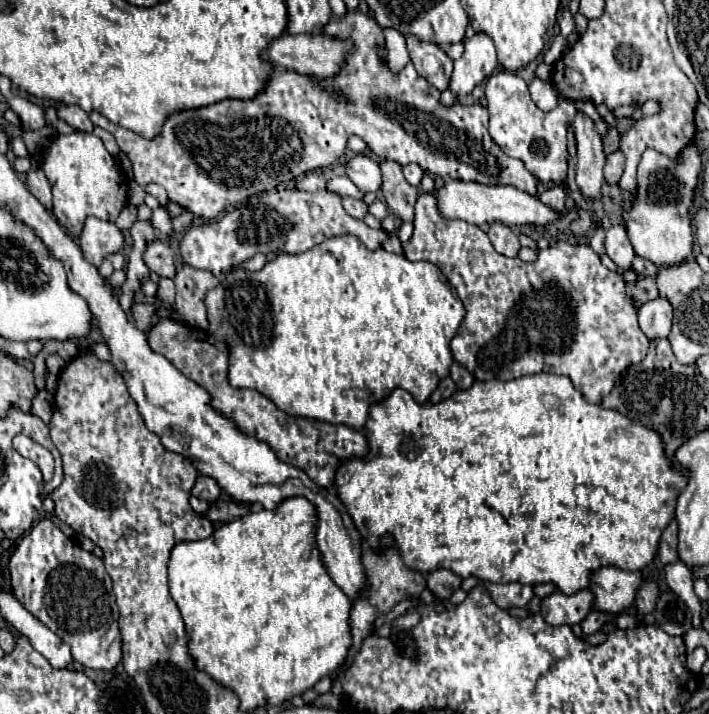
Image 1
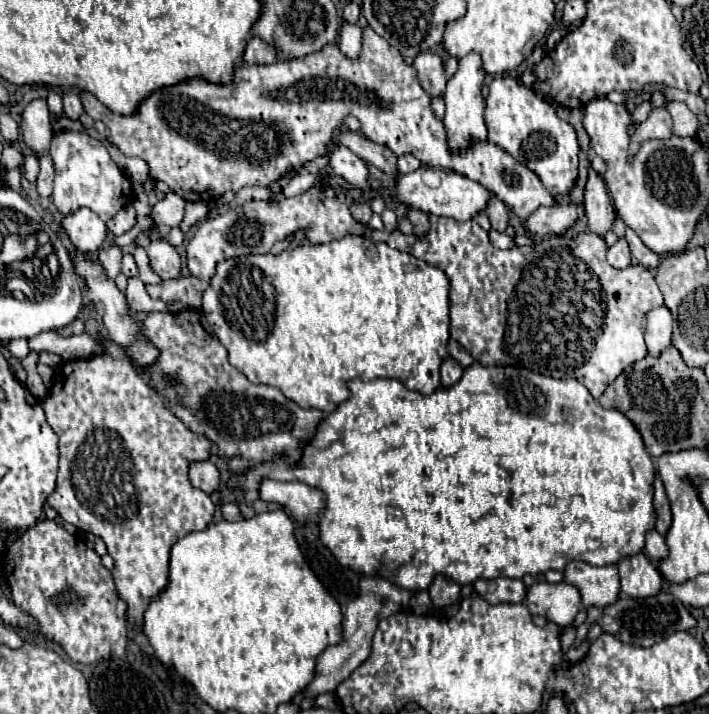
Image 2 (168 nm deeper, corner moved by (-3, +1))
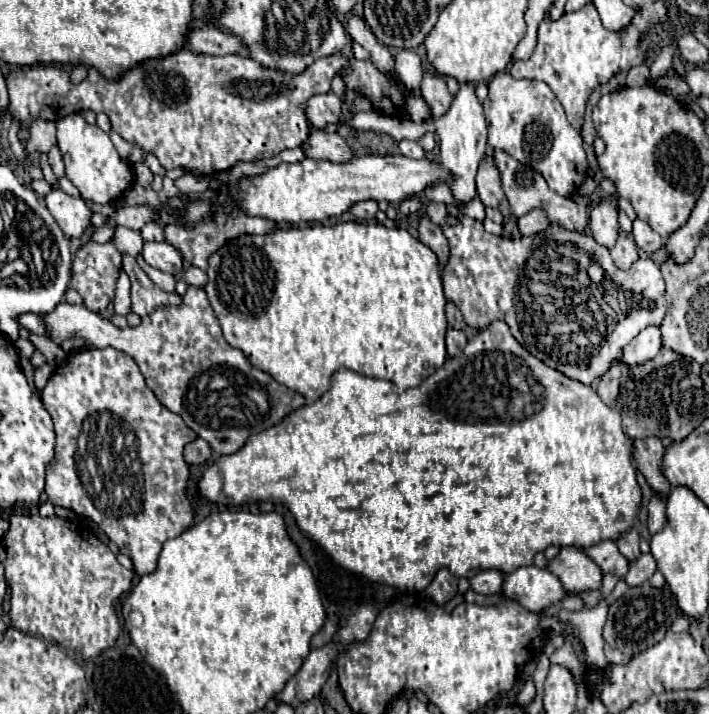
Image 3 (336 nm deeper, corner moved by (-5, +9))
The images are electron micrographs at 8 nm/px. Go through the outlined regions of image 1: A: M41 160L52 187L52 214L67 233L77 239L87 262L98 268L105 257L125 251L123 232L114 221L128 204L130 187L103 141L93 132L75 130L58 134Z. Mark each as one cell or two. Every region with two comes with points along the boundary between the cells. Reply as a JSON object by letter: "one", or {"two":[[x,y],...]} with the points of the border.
{"A":{"two":[[113,222],[90,214],[85,219],[77,239]]}}

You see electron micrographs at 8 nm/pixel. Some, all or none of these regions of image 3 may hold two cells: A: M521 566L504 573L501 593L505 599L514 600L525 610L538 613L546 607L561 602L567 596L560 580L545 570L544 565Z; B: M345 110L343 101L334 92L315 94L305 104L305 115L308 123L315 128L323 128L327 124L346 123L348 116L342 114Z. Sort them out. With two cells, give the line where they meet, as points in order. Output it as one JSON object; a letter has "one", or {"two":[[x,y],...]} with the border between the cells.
{"A":"one","B":"one"}

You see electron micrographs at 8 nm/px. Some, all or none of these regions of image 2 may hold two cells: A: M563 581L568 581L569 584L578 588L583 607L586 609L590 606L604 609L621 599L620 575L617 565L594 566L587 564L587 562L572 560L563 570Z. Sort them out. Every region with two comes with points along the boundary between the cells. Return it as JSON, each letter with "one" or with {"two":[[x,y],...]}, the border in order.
{"A":"one"}

